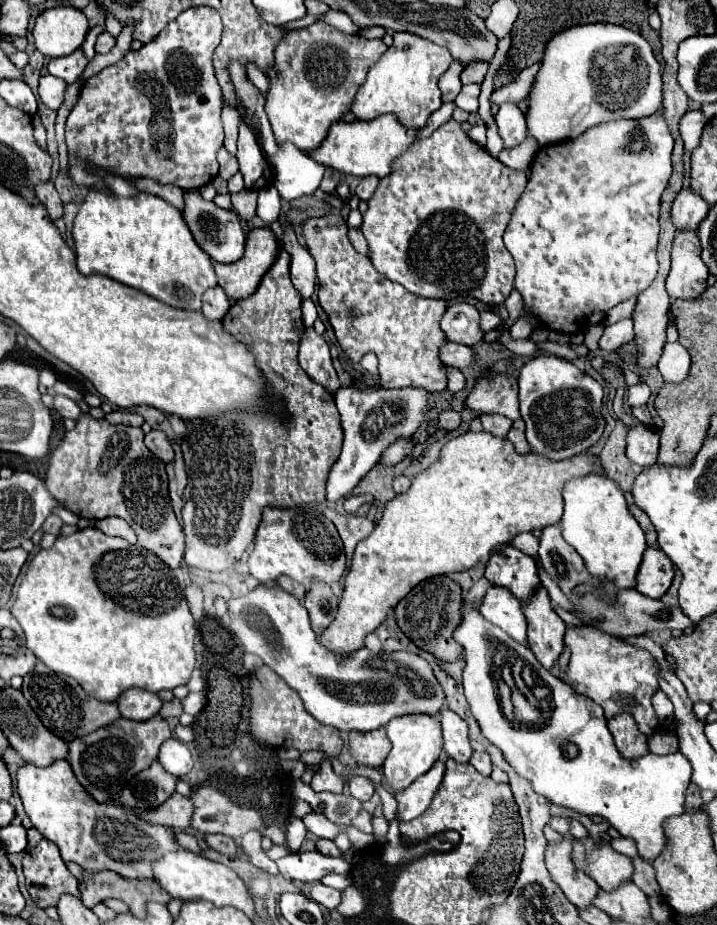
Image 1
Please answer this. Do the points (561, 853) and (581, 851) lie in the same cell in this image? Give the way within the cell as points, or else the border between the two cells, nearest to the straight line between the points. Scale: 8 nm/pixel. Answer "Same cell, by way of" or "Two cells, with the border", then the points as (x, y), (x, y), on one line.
Two cells, with the border (572, 838), (572, 862), (578, 870), (589, 876), (591, 881), (596, 882), (601, 889)

